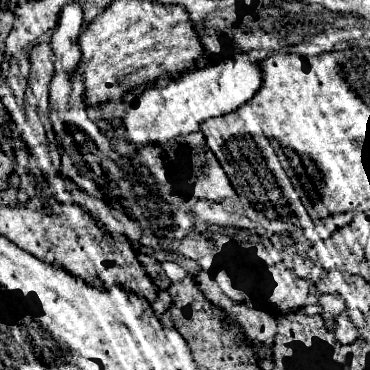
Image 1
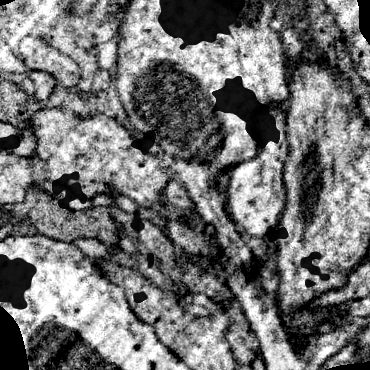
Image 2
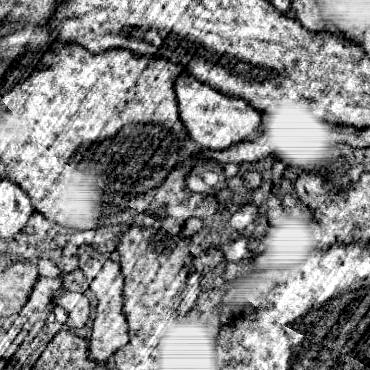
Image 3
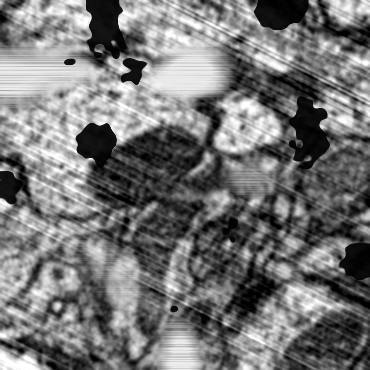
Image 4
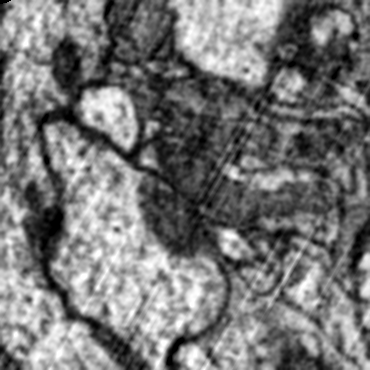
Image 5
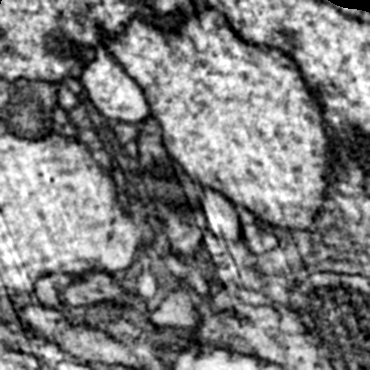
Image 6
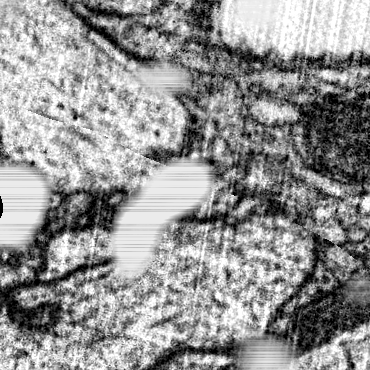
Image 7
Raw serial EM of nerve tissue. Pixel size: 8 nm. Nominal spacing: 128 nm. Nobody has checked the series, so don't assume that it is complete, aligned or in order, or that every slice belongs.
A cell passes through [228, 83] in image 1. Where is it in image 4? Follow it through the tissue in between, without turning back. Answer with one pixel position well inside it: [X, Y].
[247, 122]

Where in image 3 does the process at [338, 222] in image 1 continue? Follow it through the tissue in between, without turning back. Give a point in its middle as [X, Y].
[105, 278]

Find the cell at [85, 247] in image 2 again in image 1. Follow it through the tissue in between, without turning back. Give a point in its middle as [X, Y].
[162, 301]

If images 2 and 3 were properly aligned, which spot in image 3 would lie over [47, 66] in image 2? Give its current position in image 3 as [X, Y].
[41, 291]

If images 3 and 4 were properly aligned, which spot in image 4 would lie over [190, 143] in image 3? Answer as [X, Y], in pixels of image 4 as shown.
[199, 150]

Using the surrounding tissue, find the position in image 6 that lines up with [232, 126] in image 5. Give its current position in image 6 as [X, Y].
[119, 223]

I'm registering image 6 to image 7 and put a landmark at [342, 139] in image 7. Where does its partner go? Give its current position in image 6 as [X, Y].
[319, 299]

